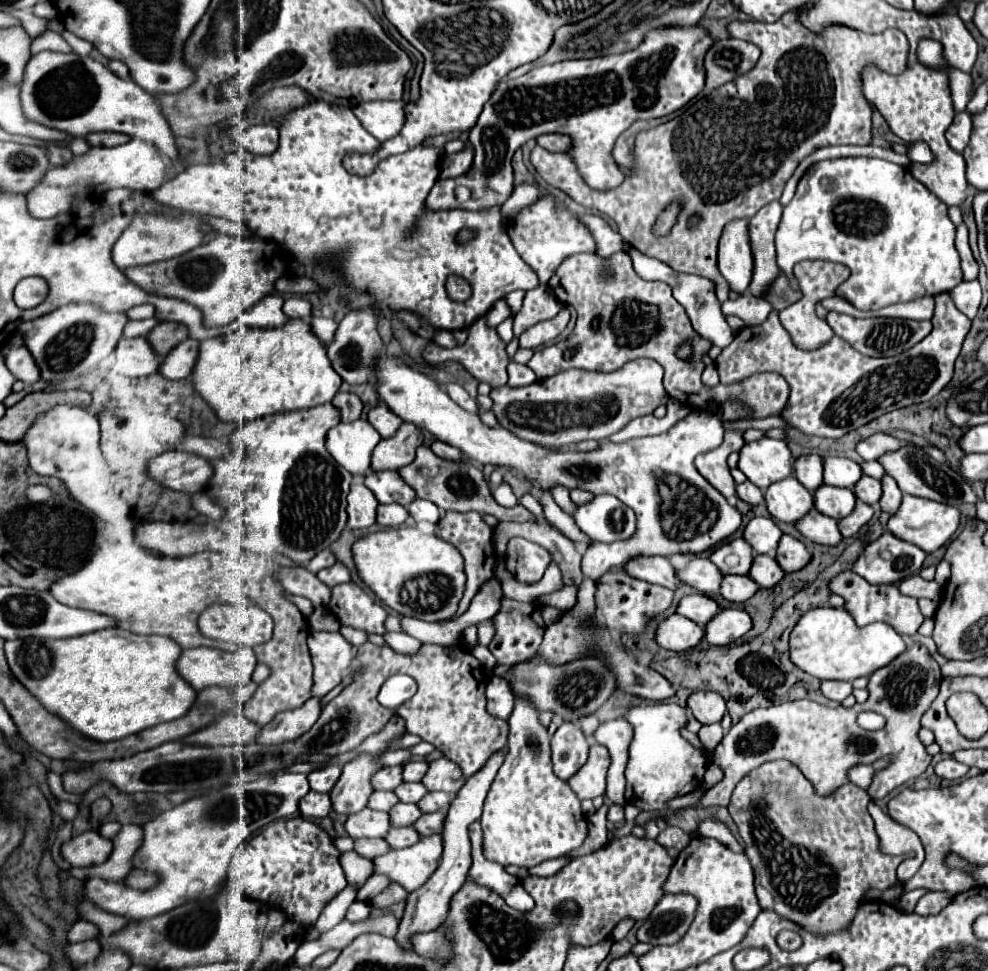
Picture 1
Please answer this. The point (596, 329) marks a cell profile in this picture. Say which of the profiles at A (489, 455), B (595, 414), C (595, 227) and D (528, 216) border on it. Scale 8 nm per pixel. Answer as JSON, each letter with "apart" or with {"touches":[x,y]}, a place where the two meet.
{"A":{"touches":[702,410]},"B":{"touches":[616,369]},"C":{"touches":[610,256]},"D":{"touches":[563,261]}}

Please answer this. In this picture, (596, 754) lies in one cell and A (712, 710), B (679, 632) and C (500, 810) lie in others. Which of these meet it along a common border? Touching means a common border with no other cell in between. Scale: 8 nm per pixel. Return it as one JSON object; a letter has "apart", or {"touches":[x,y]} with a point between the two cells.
{"A":"apart","B":"apart","C":{"touches":[573,791]}}

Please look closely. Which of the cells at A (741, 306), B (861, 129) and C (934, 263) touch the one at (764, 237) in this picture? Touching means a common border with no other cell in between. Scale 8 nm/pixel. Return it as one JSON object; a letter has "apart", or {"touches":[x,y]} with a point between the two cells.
{"A":{"touches":[754,296]},"B":{"touches":[763,206]},"C":{"touches":[775,240]}}

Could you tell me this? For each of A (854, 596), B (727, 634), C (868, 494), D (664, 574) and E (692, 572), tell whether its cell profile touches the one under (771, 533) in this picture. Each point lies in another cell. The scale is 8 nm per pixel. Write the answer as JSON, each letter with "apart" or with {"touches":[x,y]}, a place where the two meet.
{"A":"apart","B":"apart","C":"apart","D":"apart","E":"apart"}

